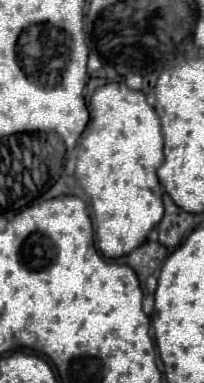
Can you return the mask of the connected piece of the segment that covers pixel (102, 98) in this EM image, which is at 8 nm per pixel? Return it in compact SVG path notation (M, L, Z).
M111 82L99 86L89 105L90 120L87 130L77 144L77 168L75 178L91 200L97 222L97 244L105 258L117 258L129 254L141 246L153 226L163 218L161 186L157 180L157 168L163 164L163 134L161 122L155 110L147 104L141 90L129 90L123 82Z

